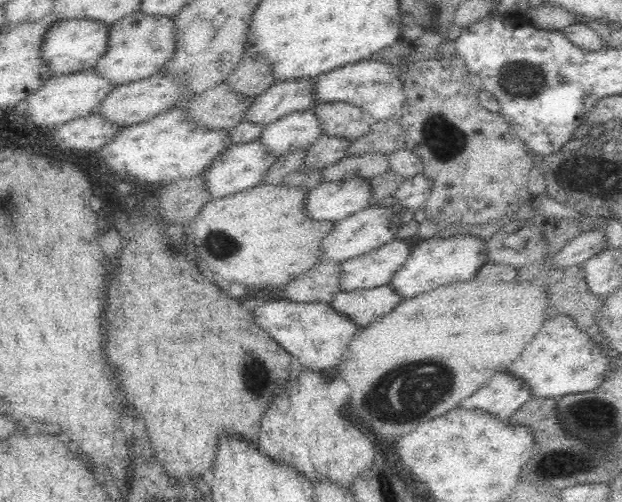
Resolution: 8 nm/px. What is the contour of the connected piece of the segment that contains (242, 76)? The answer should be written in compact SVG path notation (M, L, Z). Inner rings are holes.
M243 56L234 72L226 76L223 83L242 97L255 97L266 91L274 81L263 59Z

